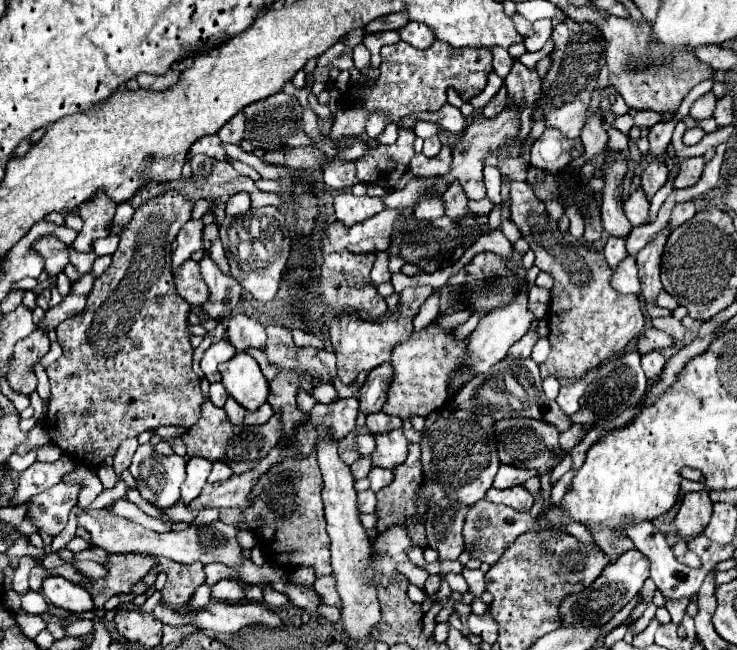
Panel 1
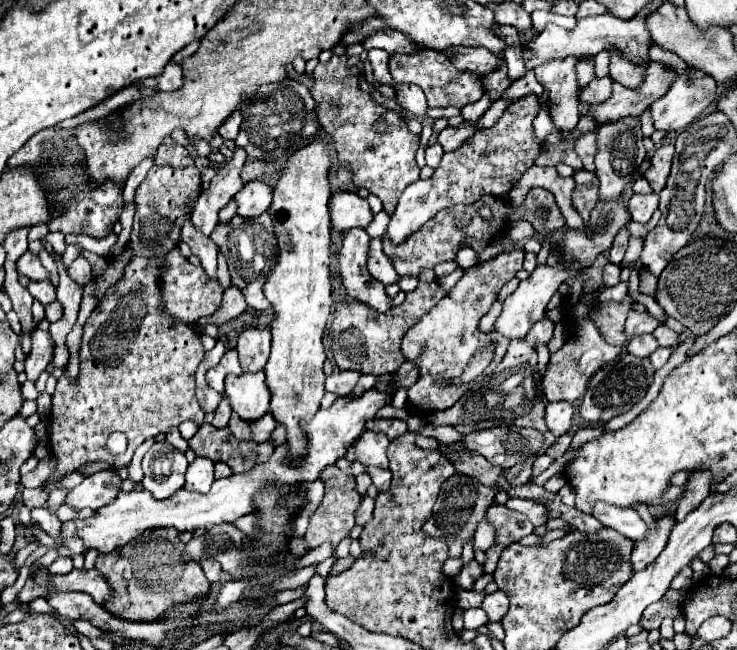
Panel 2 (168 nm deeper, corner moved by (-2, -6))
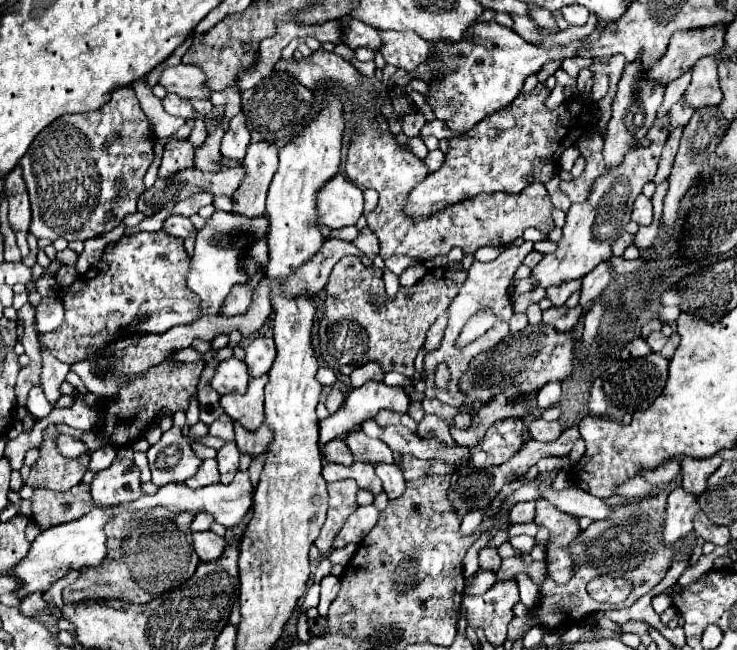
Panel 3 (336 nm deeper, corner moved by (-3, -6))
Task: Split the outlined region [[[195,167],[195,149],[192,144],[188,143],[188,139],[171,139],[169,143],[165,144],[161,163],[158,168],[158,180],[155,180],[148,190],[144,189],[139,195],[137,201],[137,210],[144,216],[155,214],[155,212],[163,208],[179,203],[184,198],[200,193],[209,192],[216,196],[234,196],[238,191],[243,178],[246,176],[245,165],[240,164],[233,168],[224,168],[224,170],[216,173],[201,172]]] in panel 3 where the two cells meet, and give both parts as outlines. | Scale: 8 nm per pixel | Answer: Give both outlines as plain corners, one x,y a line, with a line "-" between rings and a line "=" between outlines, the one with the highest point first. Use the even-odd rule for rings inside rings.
171,139
165,144
161,163
158,168
158,179
170,179
174,174
195,167
195,149
188,139
=
242,164
233,168
224,168
224,170
216,173
201,172
201,170
196,168
177,172
170,177
170,179
155,180
155,183
153,183
148,190
144,189
144,192
139,195
137,210
147,217
150,214
155,214
155,212
162,210
163,208
169,208
170,206
175,205
175,203
179,203
180,200
189,198
189,196
200,192
209,192
215,197
234,196
245,176
246,169
245,165

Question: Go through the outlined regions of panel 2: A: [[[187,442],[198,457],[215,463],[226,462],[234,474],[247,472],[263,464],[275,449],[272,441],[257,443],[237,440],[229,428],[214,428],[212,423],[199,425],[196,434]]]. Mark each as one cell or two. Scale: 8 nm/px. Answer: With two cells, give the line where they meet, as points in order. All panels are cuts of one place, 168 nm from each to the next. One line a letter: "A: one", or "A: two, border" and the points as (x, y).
A: one

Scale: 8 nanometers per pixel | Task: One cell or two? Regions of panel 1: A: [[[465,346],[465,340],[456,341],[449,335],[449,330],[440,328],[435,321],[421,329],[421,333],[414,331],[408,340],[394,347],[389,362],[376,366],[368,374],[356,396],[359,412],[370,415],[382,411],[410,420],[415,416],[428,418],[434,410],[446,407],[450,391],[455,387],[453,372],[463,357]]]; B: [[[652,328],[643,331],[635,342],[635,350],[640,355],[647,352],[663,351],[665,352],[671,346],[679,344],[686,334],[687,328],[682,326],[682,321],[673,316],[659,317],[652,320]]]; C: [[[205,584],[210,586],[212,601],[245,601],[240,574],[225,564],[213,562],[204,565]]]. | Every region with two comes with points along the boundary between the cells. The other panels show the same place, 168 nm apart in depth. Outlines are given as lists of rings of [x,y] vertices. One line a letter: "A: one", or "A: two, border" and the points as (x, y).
A: two, border (389, 362), (392, 375), (387, 386), (385, 401), (381, 407), (382, 410)
B: two, border (653, 327), (666, 332), (676, 343)
C: two, border (240, 581), (225, 578), (214, 583), (211, 587)

